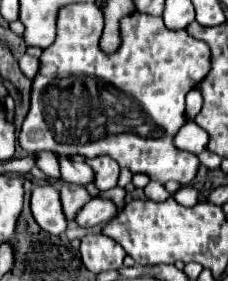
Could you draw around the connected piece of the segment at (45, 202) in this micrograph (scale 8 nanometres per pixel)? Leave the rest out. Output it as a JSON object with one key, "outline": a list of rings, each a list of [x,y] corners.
{"outline":[[[37,185],[31,195],[31,211],[39,227],[51,235],[61,235],[67,229],[67,219],[61,207],[59,191],[53,185]]]}

